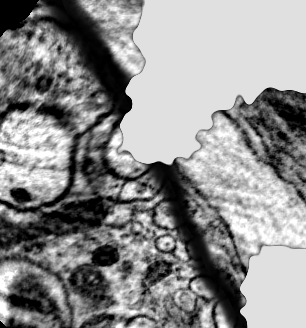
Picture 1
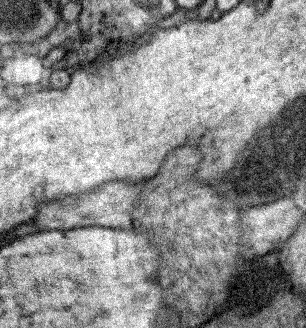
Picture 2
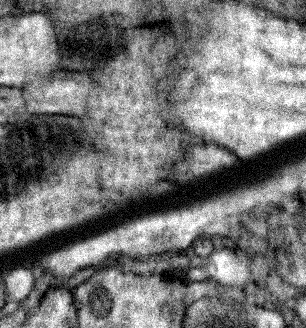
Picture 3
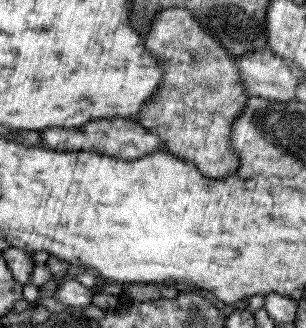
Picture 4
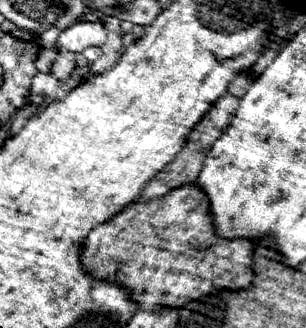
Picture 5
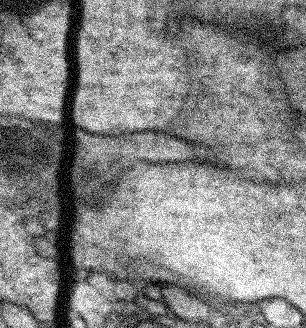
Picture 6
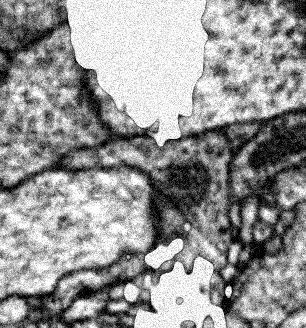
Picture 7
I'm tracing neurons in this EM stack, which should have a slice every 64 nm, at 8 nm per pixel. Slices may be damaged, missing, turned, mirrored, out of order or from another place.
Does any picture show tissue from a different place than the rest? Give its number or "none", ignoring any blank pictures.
1

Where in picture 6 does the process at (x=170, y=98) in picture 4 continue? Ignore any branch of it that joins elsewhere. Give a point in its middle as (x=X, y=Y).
(x=238, y=109)

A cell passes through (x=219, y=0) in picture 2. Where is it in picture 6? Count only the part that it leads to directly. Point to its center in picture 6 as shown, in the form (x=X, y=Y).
(x=284, y=317)

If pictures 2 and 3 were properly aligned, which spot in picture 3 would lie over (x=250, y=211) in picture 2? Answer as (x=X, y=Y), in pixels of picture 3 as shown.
(x=81, y=113)

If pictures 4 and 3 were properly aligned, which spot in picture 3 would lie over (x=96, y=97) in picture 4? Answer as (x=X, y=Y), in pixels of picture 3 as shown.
(x=221, y=122)

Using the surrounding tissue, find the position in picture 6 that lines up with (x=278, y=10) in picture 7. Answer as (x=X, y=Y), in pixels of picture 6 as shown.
(x=46, y=16)

